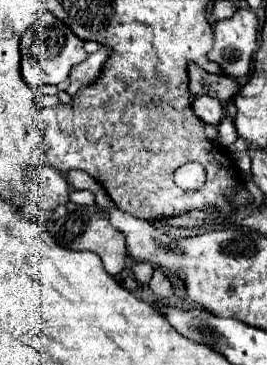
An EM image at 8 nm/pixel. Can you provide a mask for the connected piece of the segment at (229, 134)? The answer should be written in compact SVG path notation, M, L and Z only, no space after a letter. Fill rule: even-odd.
M226 115L222 119L222 125L218 127L218 131L220 131L220 139L218 139L220 145L228 147L228 145L232 145L236 141L236 129L234 129L234 123L232 123L230 115Z

